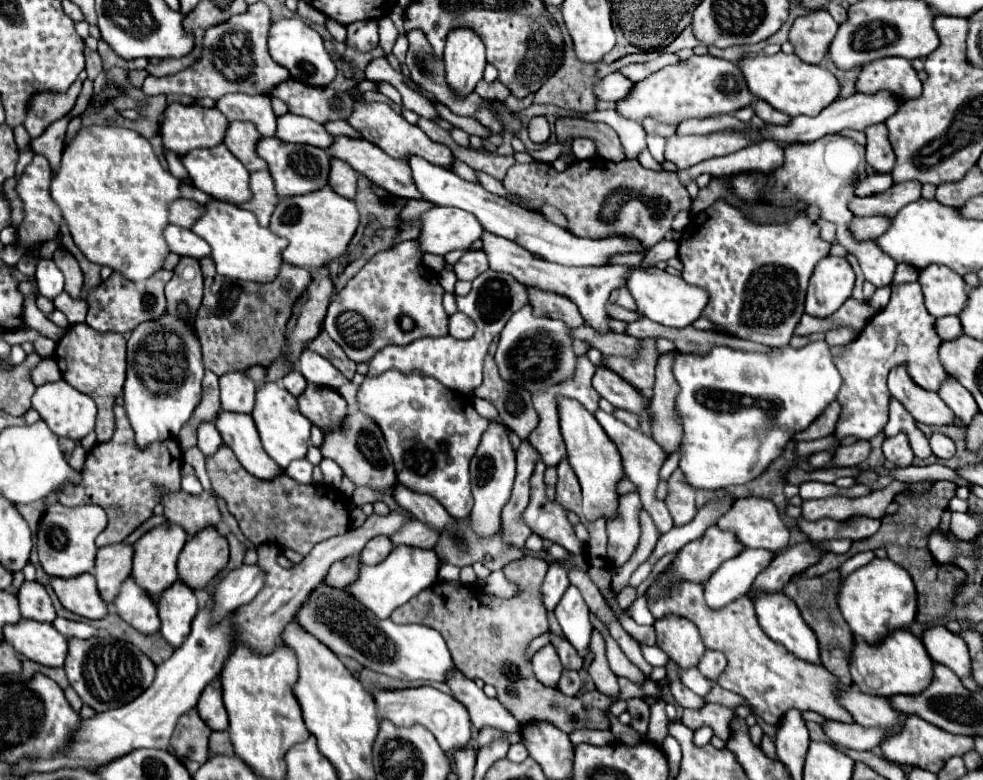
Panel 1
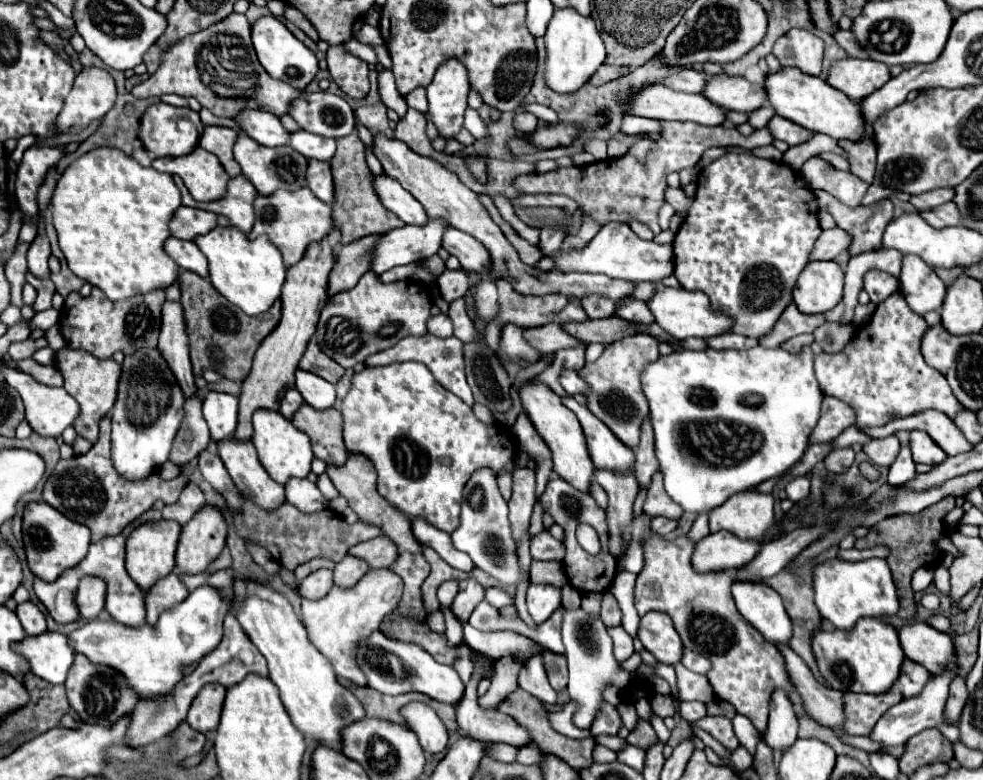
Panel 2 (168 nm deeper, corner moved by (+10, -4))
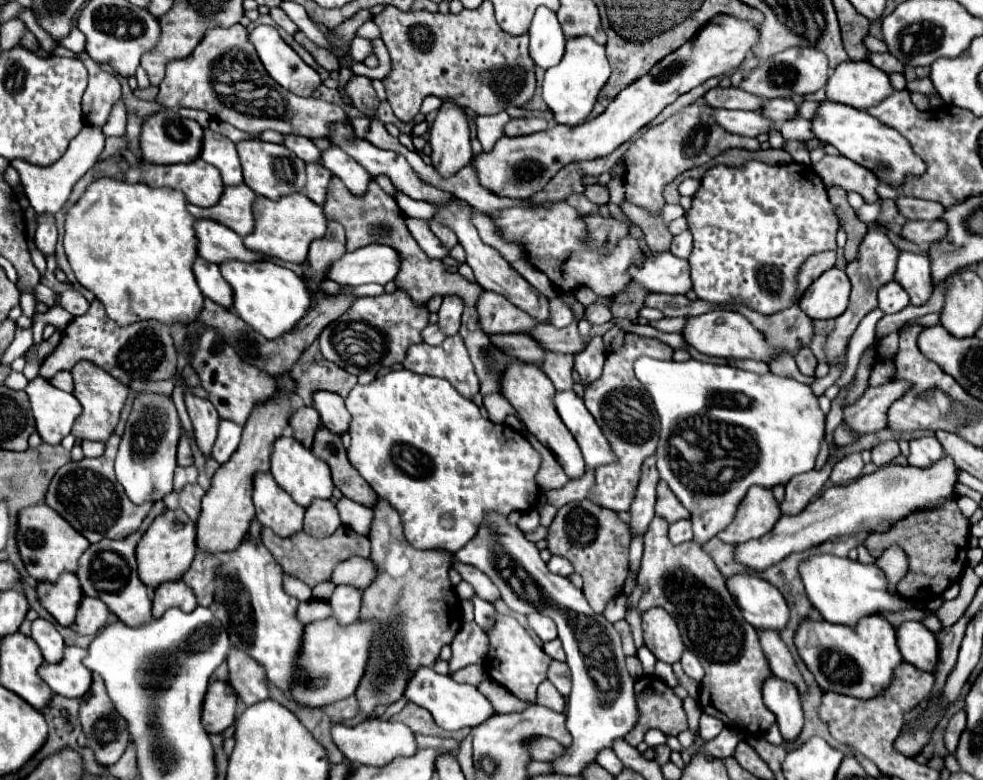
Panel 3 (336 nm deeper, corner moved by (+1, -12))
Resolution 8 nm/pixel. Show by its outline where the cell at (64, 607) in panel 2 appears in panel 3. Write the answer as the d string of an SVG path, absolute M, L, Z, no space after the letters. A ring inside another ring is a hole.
M62 573L62 577L58 577L58 581L40 581L36 591L38 591L38 599L40 599L42 607L62 627L74 625L76 609L82 601L80 581L74 573Z

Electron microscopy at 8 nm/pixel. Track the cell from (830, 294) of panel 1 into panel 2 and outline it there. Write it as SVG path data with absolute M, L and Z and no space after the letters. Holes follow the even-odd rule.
M811 261L799 275L793 301L801 313L825 313L843 297L843 271L835 261Z

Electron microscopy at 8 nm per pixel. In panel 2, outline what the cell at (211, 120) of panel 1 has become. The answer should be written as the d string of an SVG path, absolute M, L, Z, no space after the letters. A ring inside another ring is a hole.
M157 103L151 105L143 119L141 119L141 127L139 127L139 139L143 141L145 149L151 153L151 157L181 157L181 155L189 155L189 151L193 151L199 145L203 133L203 123L197 111L189 109L189 107L173 107L167 103Z

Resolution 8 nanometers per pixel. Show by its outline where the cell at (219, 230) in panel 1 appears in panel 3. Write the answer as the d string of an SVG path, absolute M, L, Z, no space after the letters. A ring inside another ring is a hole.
M226 261L220 265L220 271L222 277L234 289L232 311L266 339L278 339L284 333L290 333L298 325L298 321L306 317L306 313L314 307L306 283L294 271L274 261L262 261L262 263Z

